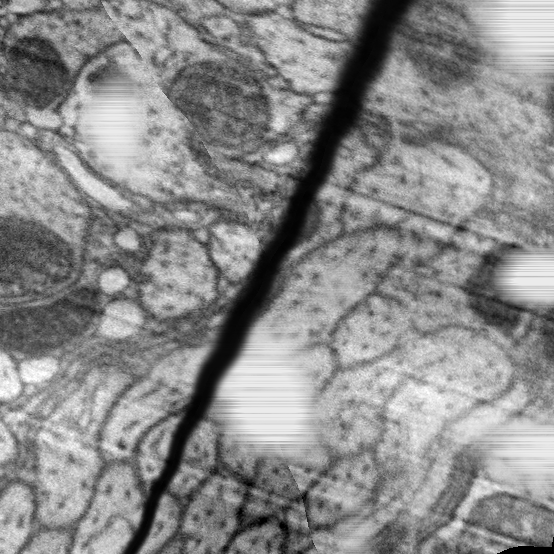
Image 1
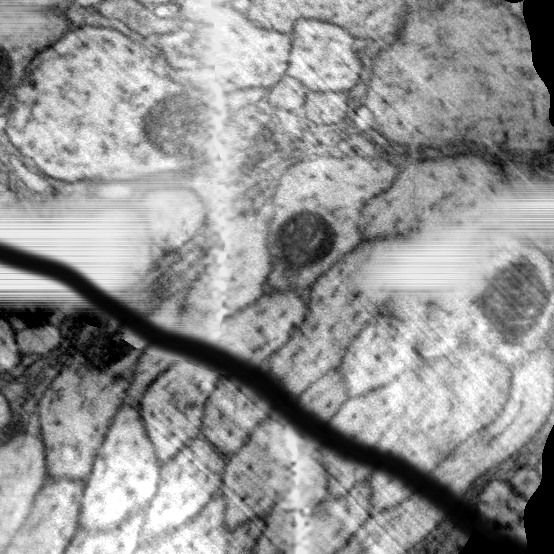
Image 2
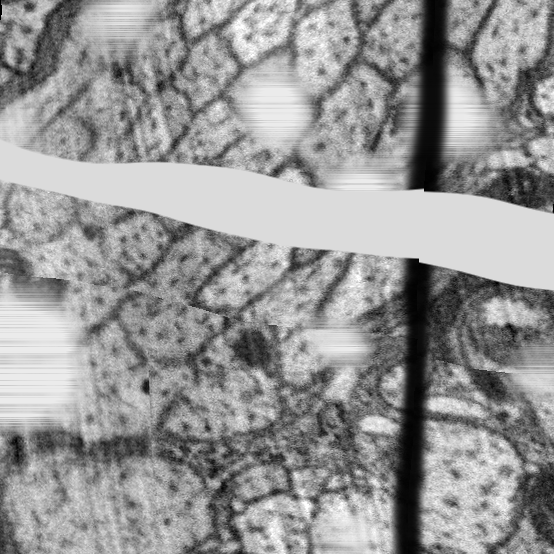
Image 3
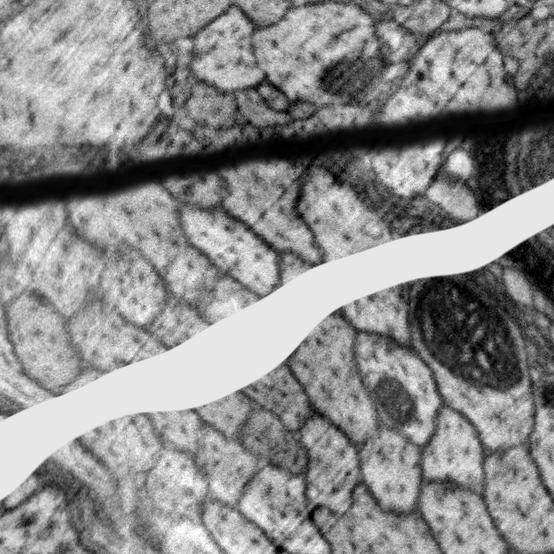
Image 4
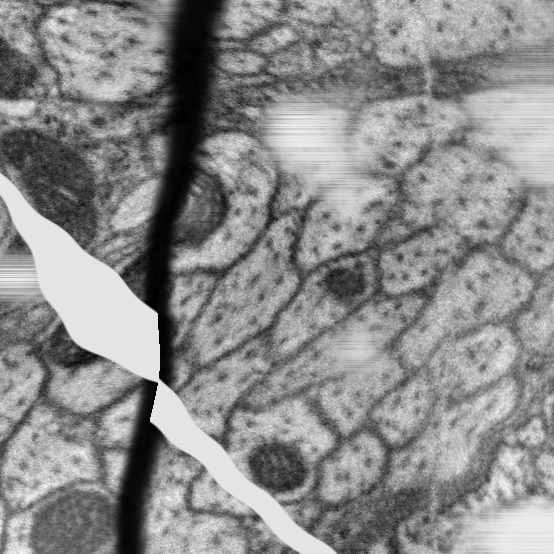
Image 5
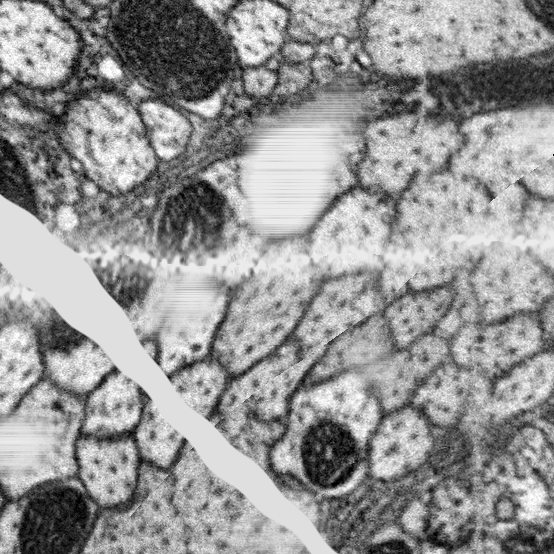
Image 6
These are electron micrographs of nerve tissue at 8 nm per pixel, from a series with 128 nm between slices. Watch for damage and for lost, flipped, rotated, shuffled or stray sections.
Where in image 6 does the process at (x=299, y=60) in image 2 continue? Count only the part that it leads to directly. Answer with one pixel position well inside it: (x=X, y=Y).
(x=256, y=29)

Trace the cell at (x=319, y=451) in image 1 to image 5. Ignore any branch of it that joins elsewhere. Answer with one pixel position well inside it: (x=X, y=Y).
(x=357, y=396)

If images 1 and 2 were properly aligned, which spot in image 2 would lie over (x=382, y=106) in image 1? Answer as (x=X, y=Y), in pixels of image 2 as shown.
(x=405, y=140)

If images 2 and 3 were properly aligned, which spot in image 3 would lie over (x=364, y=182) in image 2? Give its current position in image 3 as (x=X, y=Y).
(x=201, y=404)

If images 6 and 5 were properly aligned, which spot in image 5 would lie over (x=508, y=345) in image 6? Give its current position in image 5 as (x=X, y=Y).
(x=488, y=343)

